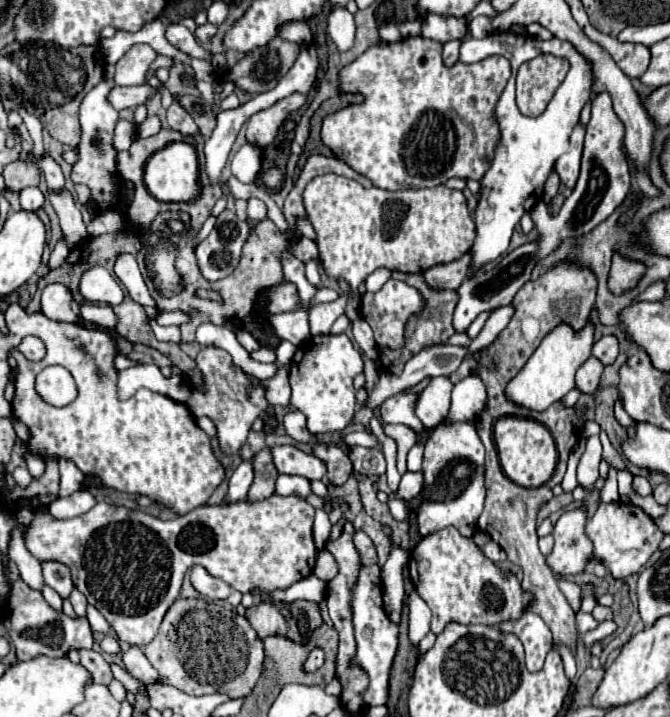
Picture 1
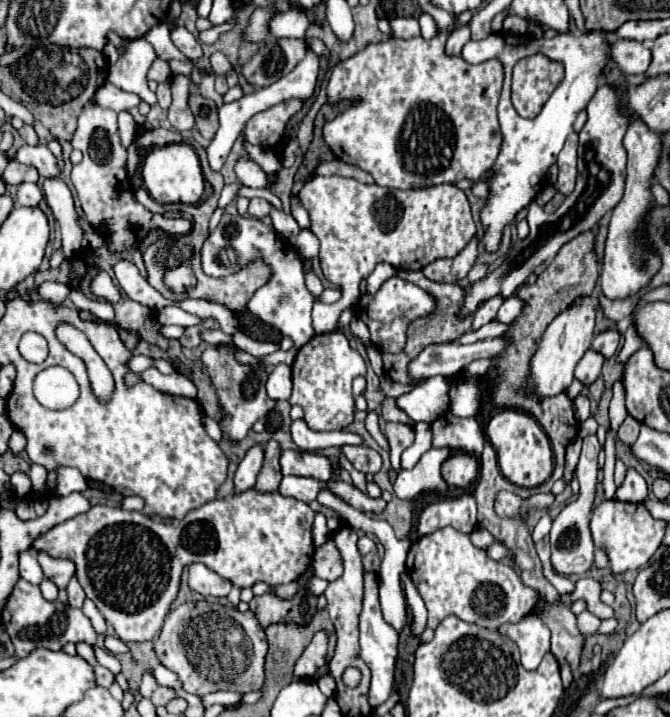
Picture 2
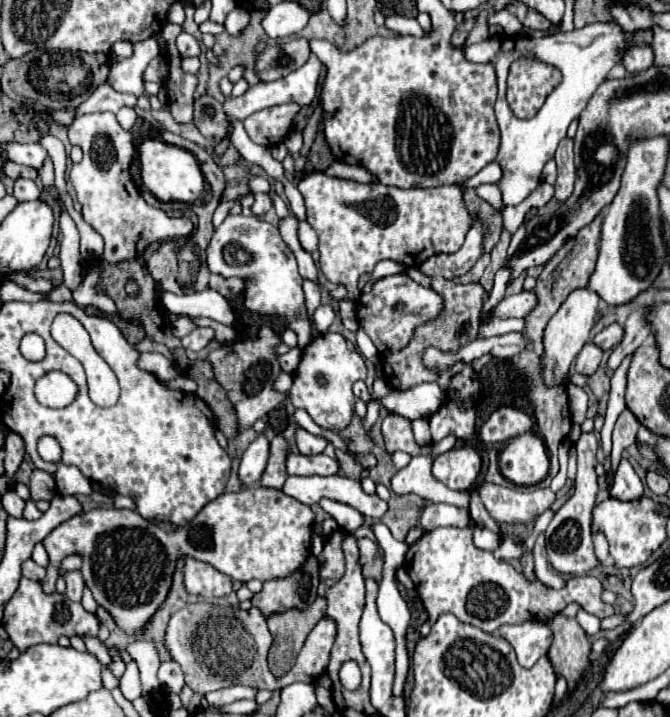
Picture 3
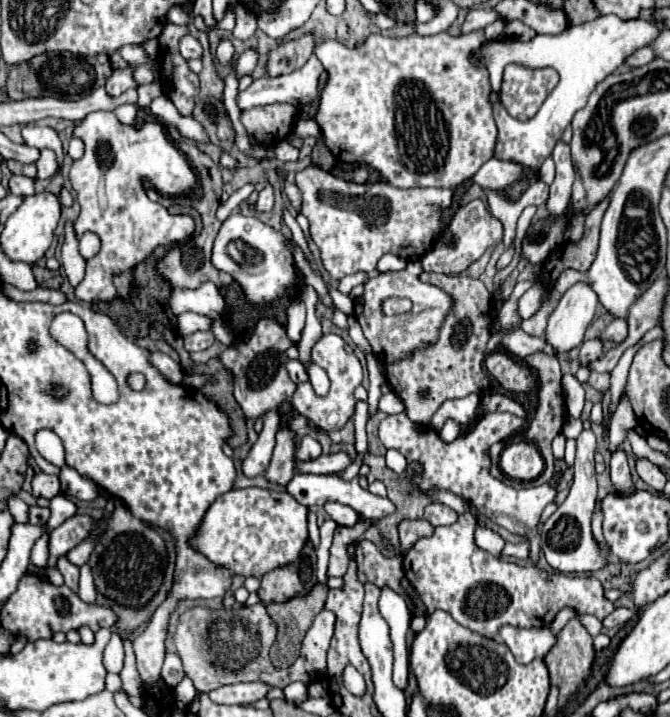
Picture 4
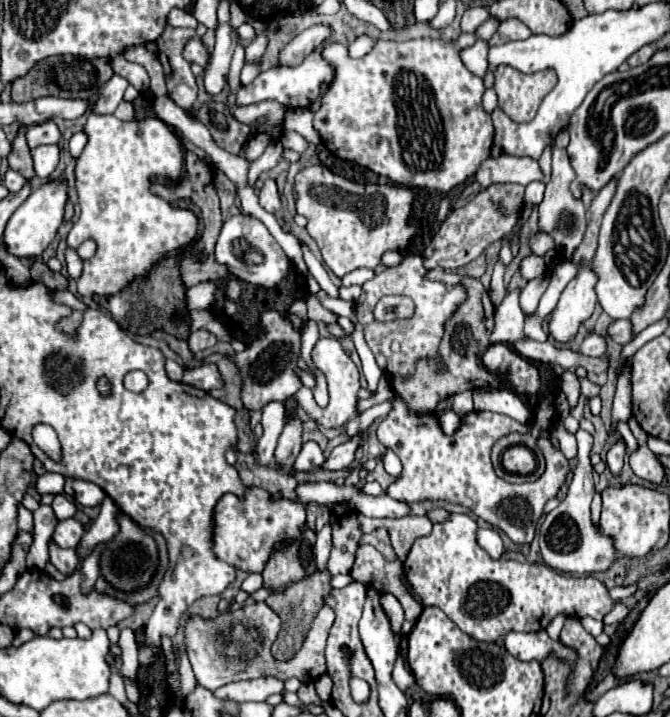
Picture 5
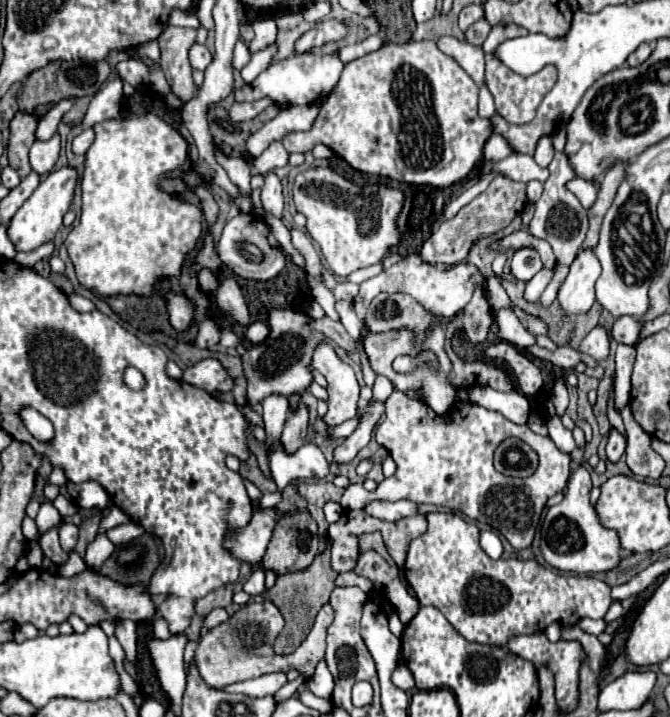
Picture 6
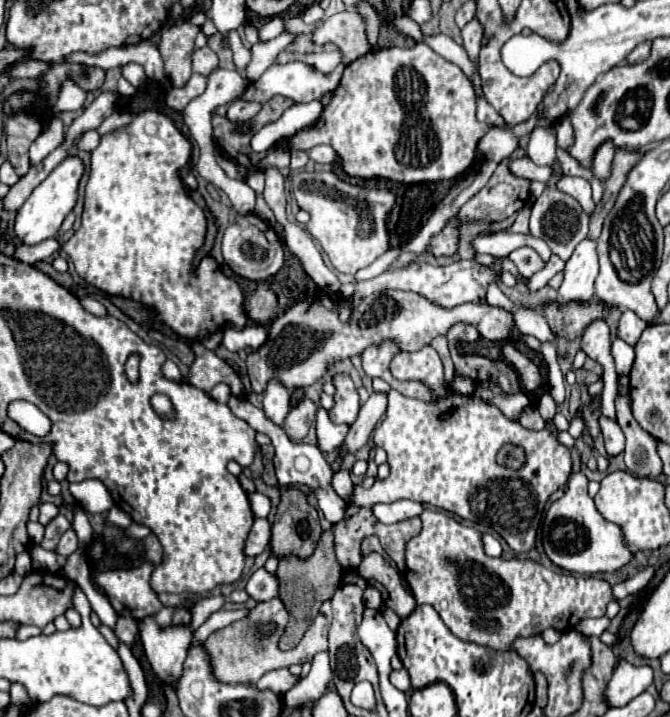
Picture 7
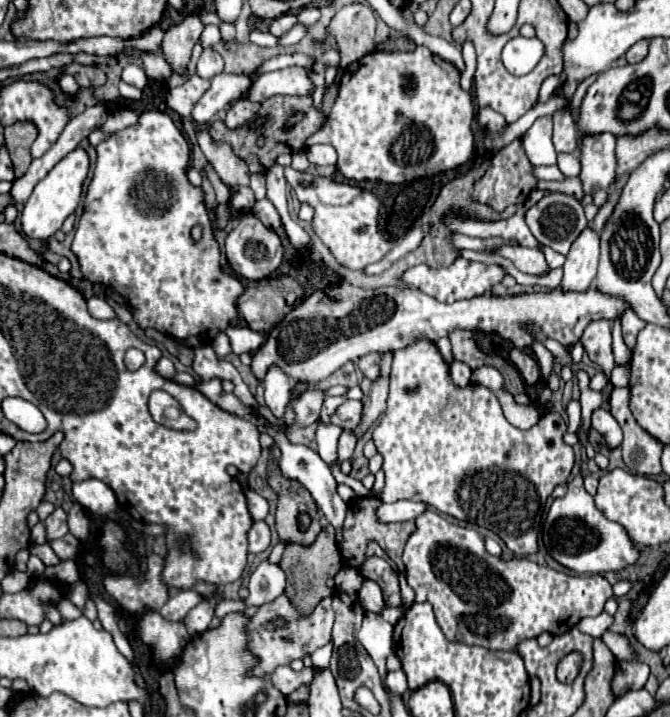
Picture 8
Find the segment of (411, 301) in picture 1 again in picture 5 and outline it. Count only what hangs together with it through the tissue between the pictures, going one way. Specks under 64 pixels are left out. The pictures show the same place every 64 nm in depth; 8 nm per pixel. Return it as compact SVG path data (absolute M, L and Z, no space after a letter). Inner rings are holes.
M406 256L402 264L380 270L372 280L362 284L362 296L356 302L356 316L360 324L364 326L366 342L376 358L376 364L380 370L388 376L396 378L410 378L416 372L416 364L420 360L434 360L438 370L444 370L444 364L440 362L438 346L444 336L444 322L460 308L462 302L466 302L466 286L464 284L444 284L436 280L426 278L426 268L420 262L420 256ZM386 294L404 294L410 296L416 304L416 312L410 320L394 320L390 324L378 324L372 318L374 304L386 296Z

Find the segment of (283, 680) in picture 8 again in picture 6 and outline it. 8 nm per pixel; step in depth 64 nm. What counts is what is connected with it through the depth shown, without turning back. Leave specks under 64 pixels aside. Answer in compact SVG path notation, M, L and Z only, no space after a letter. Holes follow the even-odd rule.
M272 672L272 674L258 676L258 678L254 678L254 680L246 680L246 682L230 684L230 686L224 688L224 690L228 690L228 692L242 692L242 694L248 694L248 696L254 696L254 698L258 698L258 696L274 696L274 694L276 694L286 682L288 682L288 678L286 678L284 672Z

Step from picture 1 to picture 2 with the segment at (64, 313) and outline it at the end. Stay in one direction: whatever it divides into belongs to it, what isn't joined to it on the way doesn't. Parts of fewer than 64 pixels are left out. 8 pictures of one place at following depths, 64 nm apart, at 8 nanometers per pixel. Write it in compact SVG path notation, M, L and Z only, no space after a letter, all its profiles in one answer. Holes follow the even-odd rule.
M42 282L42 284L36 288L36 292L38 292L46 302L60 304L60 302L68 296L70 288L64 286L64 284L58 284L58 282Z

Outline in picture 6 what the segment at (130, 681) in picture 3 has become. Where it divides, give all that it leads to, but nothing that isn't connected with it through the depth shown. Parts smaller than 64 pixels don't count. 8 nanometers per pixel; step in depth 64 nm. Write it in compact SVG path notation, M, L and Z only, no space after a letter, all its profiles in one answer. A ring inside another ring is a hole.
M120 620L116 622L116 638L122 644L124 652L128 654L128 660L136 662L136 622L132 620Z

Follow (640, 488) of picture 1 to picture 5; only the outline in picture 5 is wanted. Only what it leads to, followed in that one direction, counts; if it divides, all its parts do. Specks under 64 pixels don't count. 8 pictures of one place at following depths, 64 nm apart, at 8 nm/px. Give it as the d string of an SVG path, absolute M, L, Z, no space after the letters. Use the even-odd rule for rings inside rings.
M618 440L618 442L614 442L614 444L610 446L608 456L606 456L606 464L608 464L608 468L610 468L614 474L620 472L622 462L624 462L624 454L626 454L626 446L624 446L622 440Z

